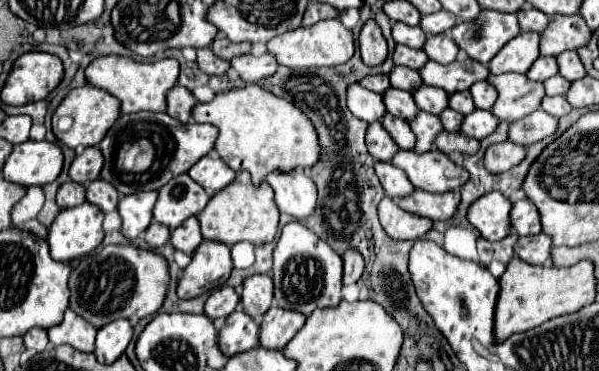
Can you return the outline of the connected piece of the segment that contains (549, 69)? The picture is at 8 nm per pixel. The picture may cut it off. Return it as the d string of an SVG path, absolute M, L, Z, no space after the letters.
M539 57L533 65L531 65L531 69L527 71L527 77L529 79L533 79L533 81L545 81L547 77L551 77L551 75L555 75L557 73L557 61L553 59L553 57Z

